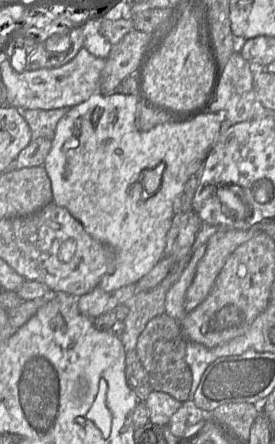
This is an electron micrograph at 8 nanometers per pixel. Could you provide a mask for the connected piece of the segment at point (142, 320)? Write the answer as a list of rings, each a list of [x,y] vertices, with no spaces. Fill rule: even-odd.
[[[174,262],[166,277],[155,288],[135,293],[124,304],[128,315],[124,322],[125,329],[120,337],[126,352],[135,351],[137,340],[147,323],[165,312],[165,297],[168,289],[178,280],[185,262]]]

